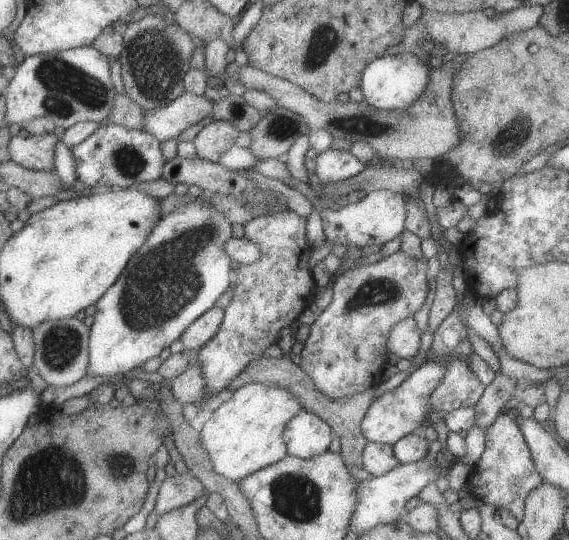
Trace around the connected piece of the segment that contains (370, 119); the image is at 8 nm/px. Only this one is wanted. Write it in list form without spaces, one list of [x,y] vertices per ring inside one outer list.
[[[451,60],[441,62],[440,67],[430,69],[429,84],[423,90],[423,94],[409,108],[403,108],[403,110],[371,108],[364,100],[361,102],[348,100],[344,103],[338,100],[321,102],[296,84],[271,76],[249,65],[239,67],[239,82],[246,89],[269,94],[277,102],[277,107],[289,109],[302,116],[310,129],[326,130],[333,138],[343,138],[351,143],[369,144],[381,158],[411,161],[415,158],[429,158],[432,160],[445,154],[453,146],[457,146],[461,140],[450,99],[452,78],[456,71]]]

